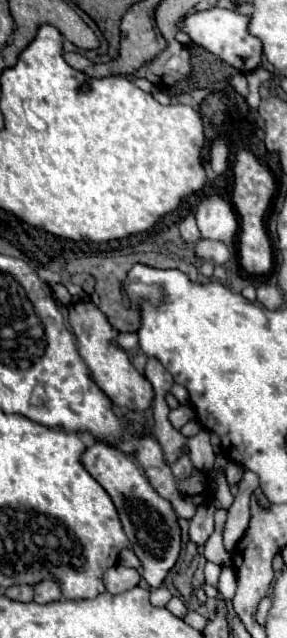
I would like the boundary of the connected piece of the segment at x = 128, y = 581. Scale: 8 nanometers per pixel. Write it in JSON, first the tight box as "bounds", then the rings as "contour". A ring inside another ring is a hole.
{"bounds":[103,565,141,593],"contour":[[[123,565],[107,569],[107,573],[103,575],[103,581],[105,581],[105,587],[107,587],[109,593],[129,591],[129,589],[137,587],[139,579],[141,577],[139,577],[139,573],[135,569],[129,569],[129,567],[123,567]]]}

